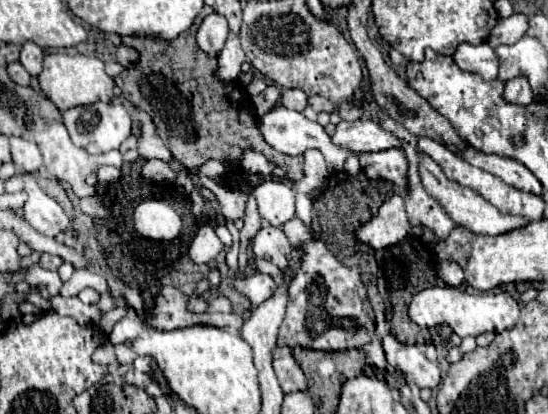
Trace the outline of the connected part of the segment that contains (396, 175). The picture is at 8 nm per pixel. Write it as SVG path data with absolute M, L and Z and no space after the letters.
M399 148L383 150L383 152L363 152L355 154L361 162L361 170L367 178L385 178L395 182L405 190L407 186L407 160Z

